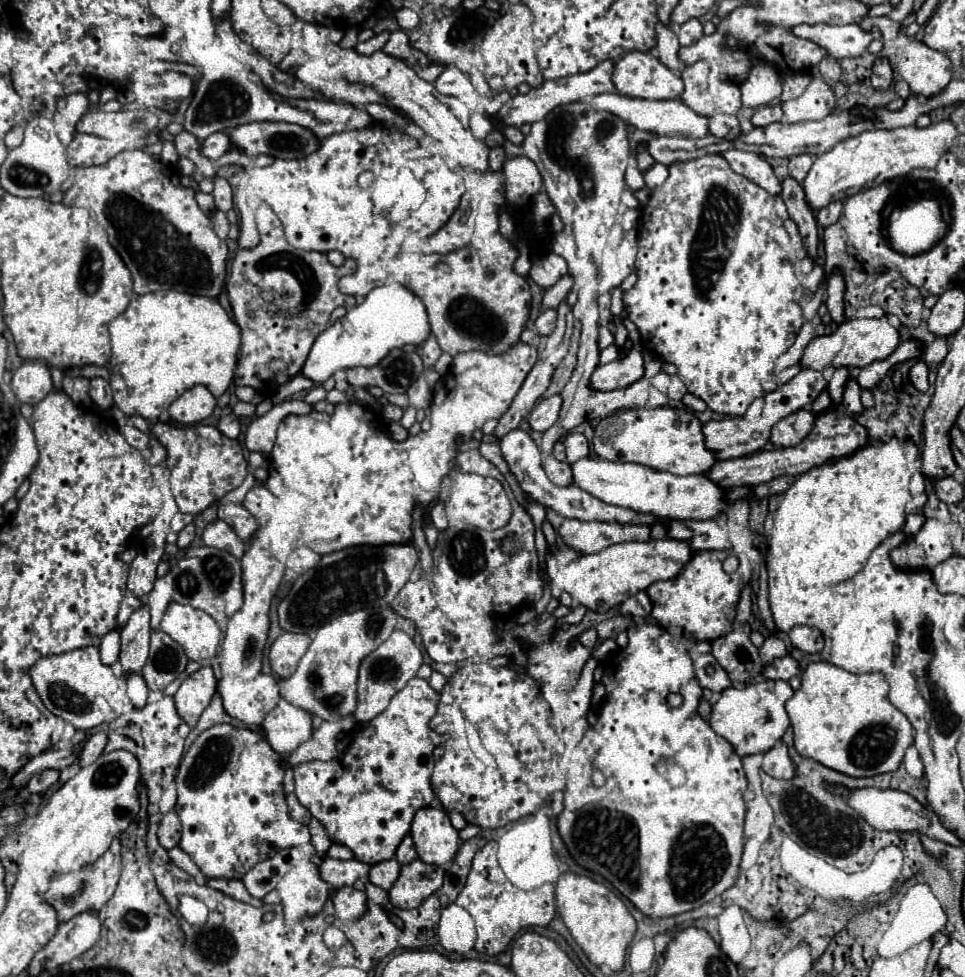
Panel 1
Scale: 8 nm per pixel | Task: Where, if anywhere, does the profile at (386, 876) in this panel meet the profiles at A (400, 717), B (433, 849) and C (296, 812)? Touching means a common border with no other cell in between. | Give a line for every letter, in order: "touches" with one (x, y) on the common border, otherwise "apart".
A: touches (382, 860)
B: apart
C: apart

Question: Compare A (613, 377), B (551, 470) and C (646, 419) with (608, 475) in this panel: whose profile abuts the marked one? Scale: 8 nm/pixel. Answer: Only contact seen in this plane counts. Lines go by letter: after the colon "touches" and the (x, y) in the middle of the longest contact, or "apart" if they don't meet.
A: apart
B: touches (571, 473)
C: touches (649, 467)

